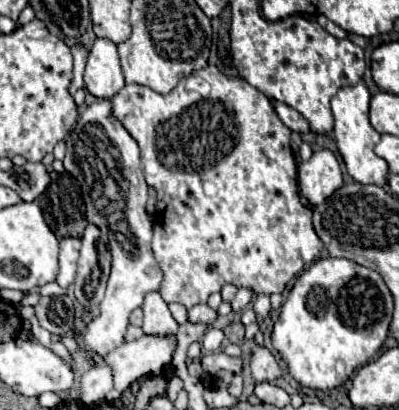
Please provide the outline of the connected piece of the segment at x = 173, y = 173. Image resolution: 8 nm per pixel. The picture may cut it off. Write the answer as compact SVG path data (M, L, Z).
M207 65L205 69L193 71L189 77L183 77L177 87L161 95L149 87L143 85L125 85L113 99L113 115L121 119L125 129L131 133L131 137L137 141L141 155L143 155L143 173L147 183L157 191L157 215L153 223L153 253L155 259L163 271L163 283L159 289L159 295L167 303L181 303L187 309L191 309L197 303L205 303L211 293L221 291L225 283L233 283L235 287L249 287L255 293L281 293L287 283L301 271L305 271L323 251L323 241L317 237L311 221L311 209L307 209L299 199L297 183L297 162L291 149L291 129L275 115L275 107L269 97L259 93L253 85L249 85L245 79L225 75L215 65Z

